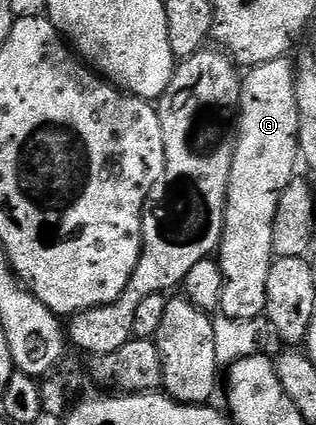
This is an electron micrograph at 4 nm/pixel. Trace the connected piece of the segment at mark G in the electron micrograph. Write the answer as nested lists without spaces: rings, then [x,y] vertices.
[[[290,56],[269,59],[269,63],[254,65],[246,70],[239,91],[239,111],[233,163],[229,171],[227,206],[223,220],[223,234],[219,240],[217,260],[223,276],[223,290],[218,312],[229,319],[257,319],[266,311],[266,284],[273,262],[273,219],[281,191],[289,187],[296,176],[295,164],[300,164],[299,112],[295,90],[296,66],[291,66]]]

